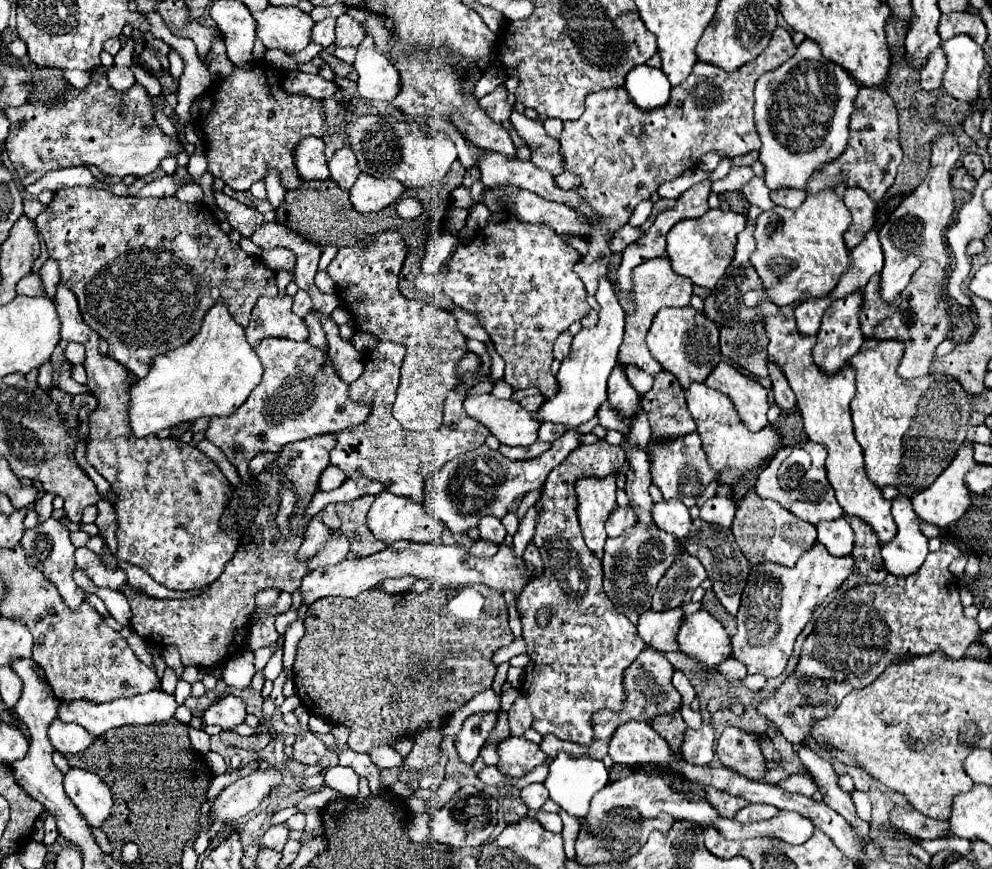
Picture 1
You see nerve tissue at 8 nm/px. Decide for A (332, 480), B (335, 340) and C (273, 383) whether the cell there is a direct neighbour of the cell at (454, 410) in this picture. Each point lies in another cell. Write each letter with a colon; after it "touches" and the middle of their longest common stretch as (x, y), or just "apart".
A: touches (340, 469)
B: touches (362, 370)
C: touches (359, 404)

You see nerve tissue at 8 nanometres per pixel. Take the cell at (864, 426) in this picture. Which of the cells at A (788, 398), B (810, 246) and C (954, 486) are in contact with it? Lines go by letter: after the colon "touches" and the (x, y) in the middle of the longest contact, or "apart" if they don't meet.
A: apart
B: apart
C: touches (942, 470)

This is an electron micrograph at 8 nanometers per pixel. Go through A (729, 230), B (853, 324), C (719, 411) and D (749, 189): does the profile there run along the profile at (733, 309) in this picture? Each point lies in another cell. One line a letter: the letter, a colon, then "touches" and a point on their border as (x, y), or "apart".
A: touches (734, 252)
B: apart
C: apart
D: touches (757, 207)

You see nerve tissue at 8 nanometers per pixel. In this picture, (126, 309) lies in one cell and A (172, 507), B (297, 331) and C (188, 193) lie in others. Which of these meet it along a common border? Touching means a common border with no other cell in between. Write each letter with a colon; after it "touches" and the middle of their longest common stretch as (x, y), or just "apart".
A: touches (79, 310)
B: touches (255, 303)
C: touches (187, 202)

